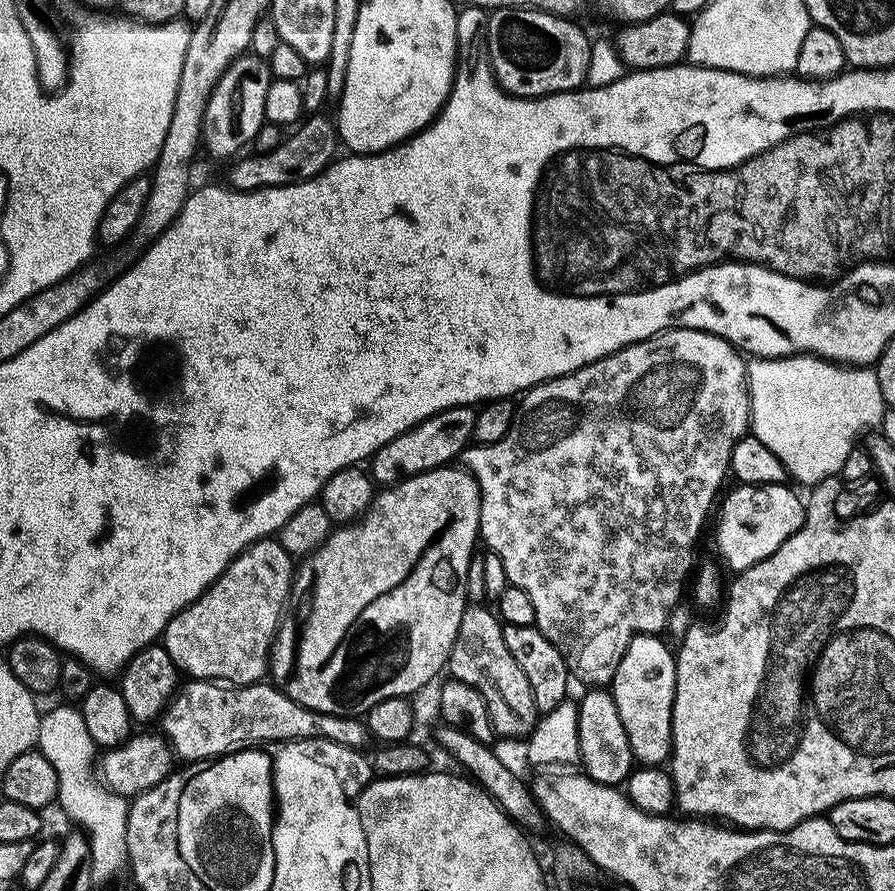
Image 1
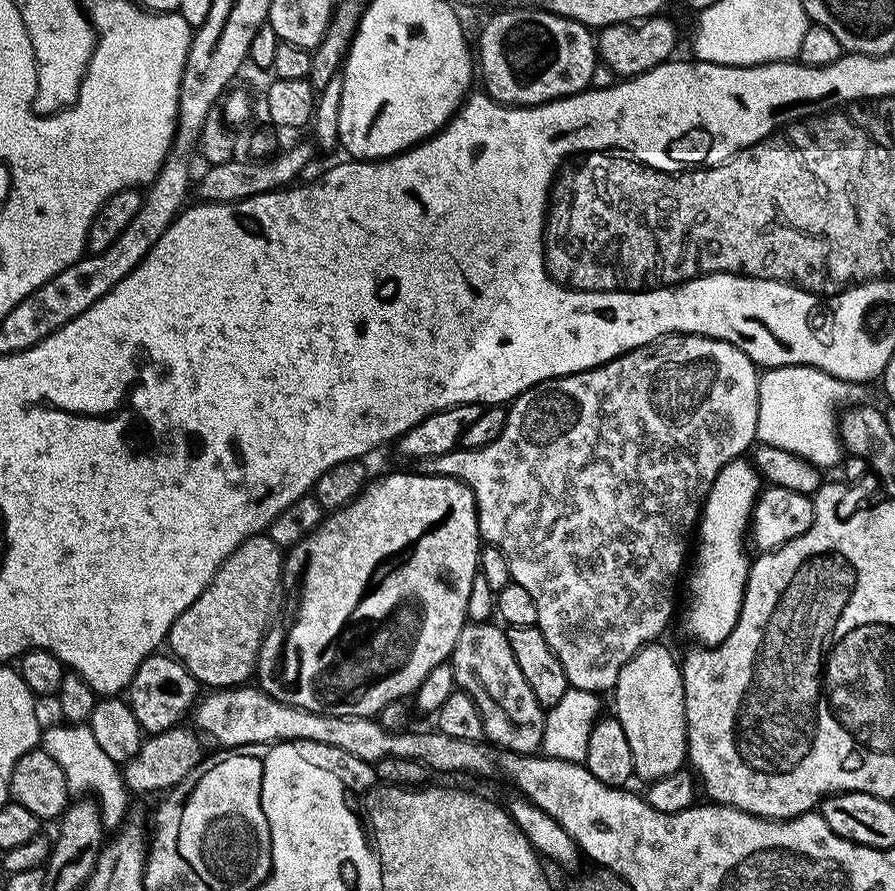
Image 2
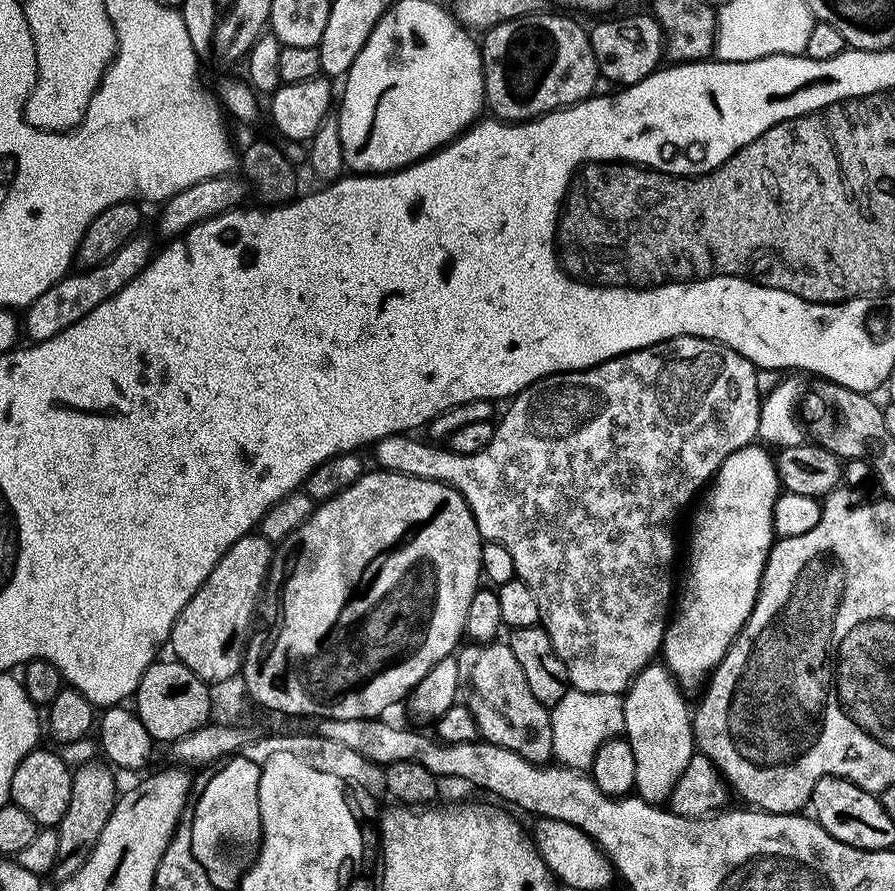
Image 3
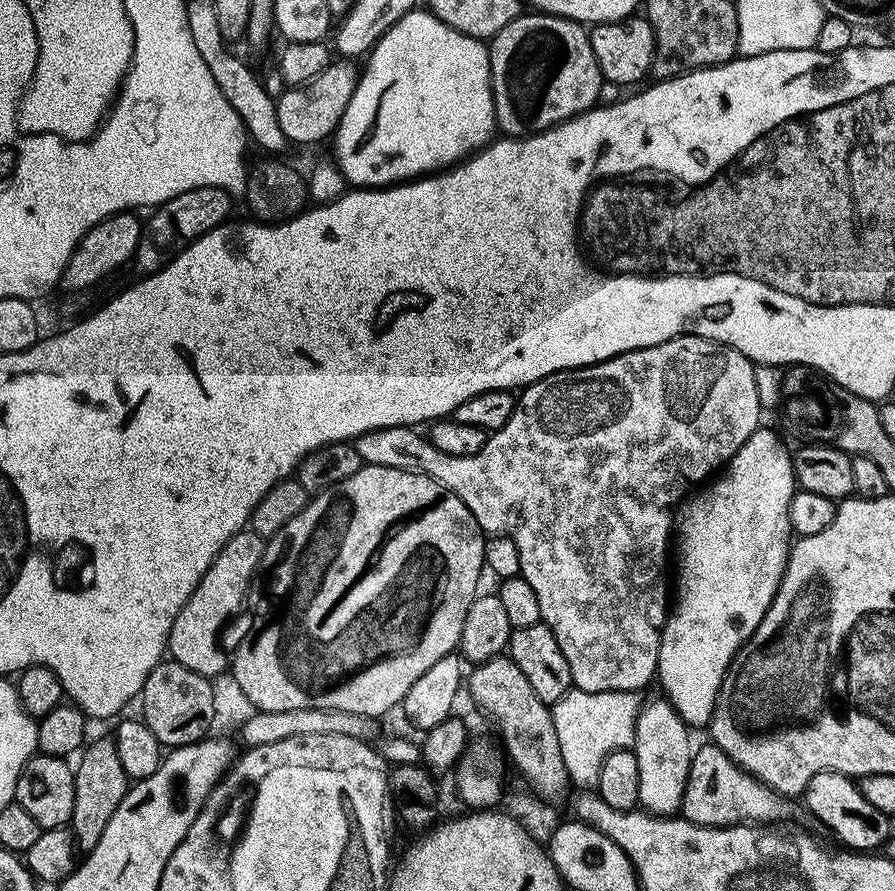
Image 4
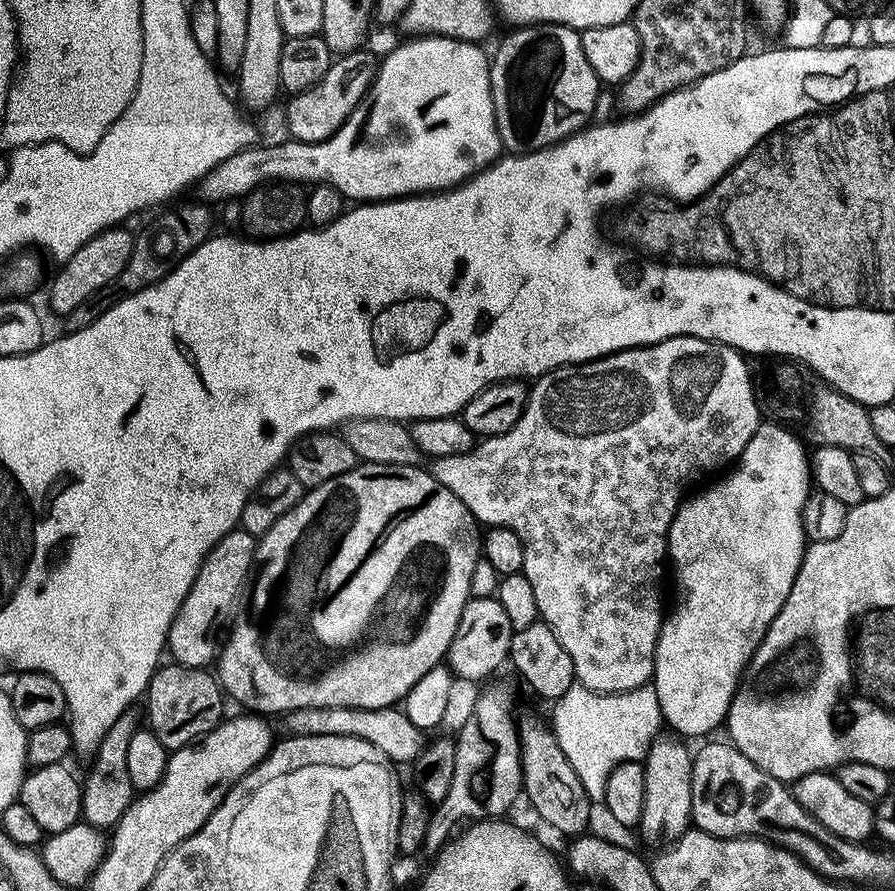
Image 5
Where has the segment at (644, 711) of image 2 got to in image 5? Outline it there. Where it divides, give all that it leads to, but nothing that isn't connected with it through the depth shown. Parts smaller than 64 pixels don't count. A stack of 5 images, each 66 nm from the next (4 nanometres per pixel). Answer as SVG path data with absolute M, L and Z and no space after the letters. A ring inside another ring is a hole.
M683 739L652 741L647 756L642 763L646 778L646 802L642 810L642 818L638 825L646 839L656 846L664 846L677 840L684 832L689 831L692 824L692 757L693 753Z

